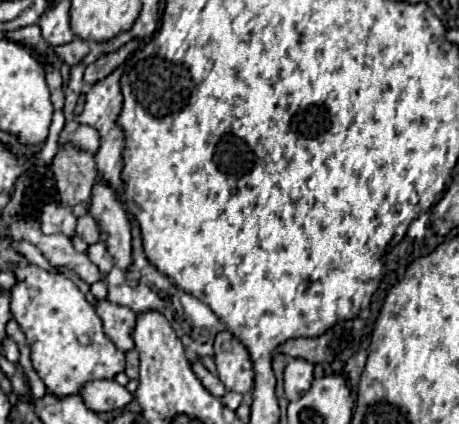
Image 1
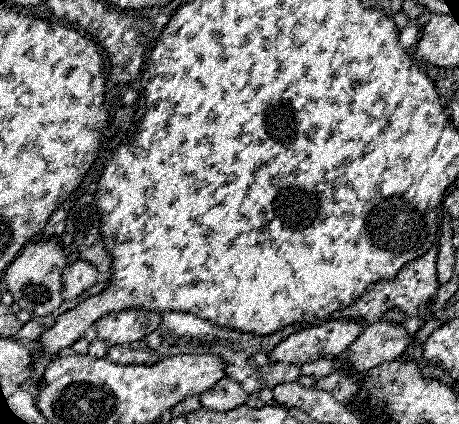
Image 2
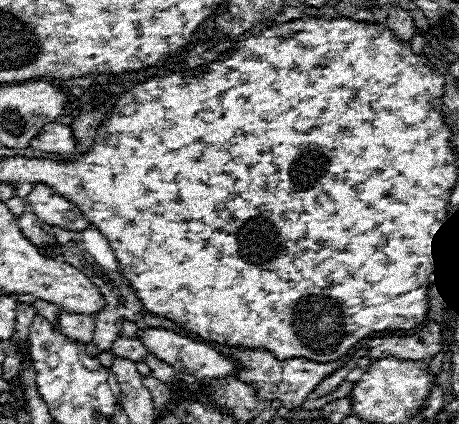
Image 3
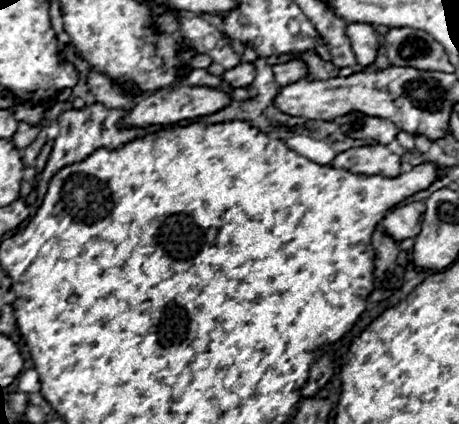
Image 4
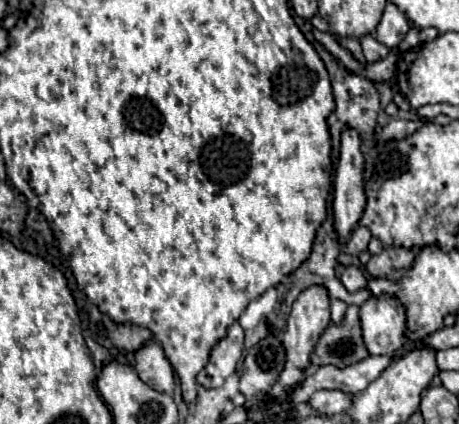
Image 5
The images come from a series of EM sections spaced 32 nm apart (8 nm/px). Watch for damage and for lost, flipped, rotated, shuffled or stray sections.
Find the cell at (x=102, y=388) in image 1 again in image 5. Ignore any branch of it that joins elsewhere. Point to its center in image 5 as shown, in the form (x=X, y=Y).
(x=330, y=403)

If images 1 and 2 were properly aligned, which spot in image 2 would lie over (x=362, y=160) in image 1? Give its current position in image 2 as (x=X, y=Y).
(x=219, y=103)

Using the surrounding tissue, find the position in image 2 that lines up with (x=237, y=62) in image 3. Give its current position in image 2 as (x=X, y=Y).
(x=156, y=93)

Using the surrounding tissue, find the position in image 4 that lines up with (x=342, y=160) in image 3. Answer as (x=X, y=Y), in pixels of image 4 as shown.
(x=149, y=349)

